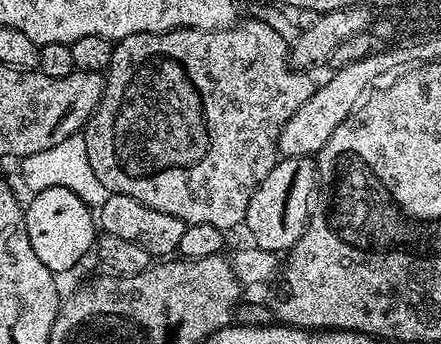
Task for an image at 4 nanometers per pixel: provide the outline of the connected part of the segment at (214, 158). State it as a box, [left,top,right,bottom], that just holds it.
[82,17,312,232]

